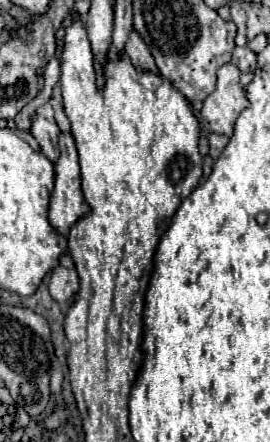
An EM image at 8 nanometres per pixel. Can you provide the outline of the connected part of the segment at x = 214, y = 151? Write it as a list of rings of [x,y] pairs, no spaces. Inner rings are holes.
[[[211,134],[209,136],[209,146],[211,146],[211,158],[215,160],[221,152],[223,152],[223,148],[227,146],[227,142],[229,142],[229,138],[227,136],[223,136],[223,134]]]

